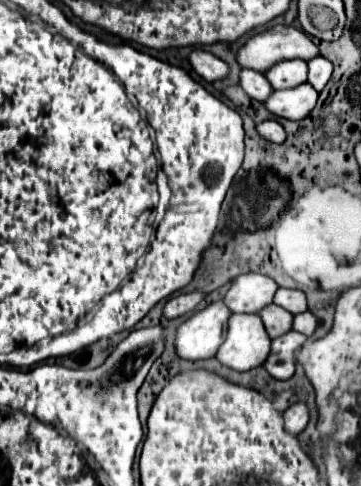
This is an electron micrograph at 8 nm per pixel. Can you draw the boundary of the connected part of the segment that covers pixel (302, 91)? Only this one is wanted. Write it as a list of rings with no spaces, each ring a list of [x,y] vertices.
[[[302,84],[288,90],[276,90],[264,102],[264,106],[280,118],[304,120],[314,110],[316,100],[318,100],[318,92],[310,84]]]

